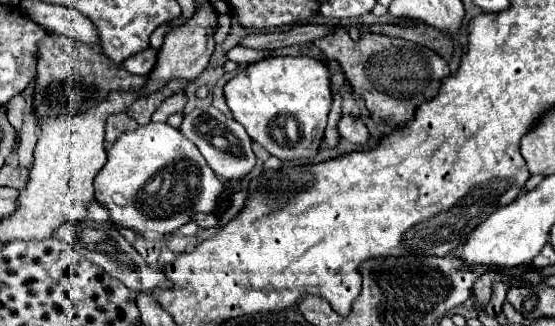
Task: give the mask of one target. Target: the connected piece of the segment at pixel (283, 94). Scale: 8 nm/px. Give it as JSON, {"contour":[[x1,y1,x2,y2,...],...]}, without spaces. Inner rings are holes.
{"contour":[[269,56,243,68,235,78,231,78,225,84,223,90,227,106,233,112,233,118,239,124,243,124,247,134,279,160,293,160,293,158,313,158,317,154,317,148,327,126,327,114,333,102,329,86,331,70,323,60,315,60,309,56]]}

